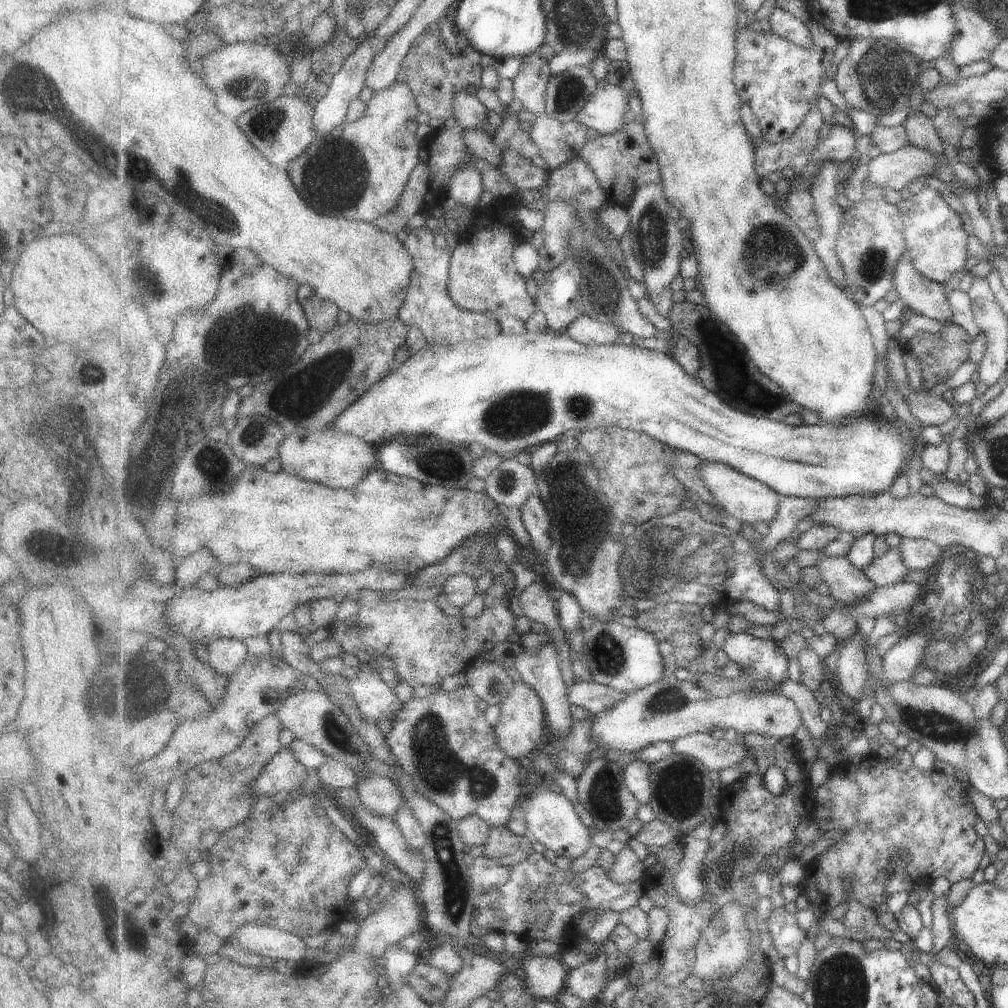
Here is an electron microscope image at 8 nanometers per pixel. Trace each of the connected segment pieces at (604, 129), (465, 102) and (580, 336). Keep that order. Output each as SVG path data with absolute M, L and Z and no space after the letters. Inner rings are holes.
M605 80L600 83L593 99L577 116L594 134L614 135L624 128L631 109L631 93Z
M468 91L457 92L456 116L458 127L462 129L482 129L488 122L488 108L474 93Z
M583 314L572 321L564 331L574 340L585 345L606 345L616 343L622 333L626 333L613 322L604 322Z

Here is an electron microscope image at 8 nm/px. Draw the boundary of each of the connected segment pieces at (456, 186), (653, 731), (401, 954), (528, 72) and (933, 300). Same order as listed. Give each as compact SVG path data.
M476 167L458 168L449 188L451 199L458 200L473 210L479 210L479 203L484 194L484 176Z
M675 675L664 677L649 687L630 693L626 700L610 710L595 715L594 740L598 747L610 752L636 753L660 741L675 743L692 733L710 733L715 728L732 728L744 735L760 732L784 738L793 737L805 726L800 707L782 694L766 692L752 698L739 693L706 697L705 688L694 680L679 680Z
M392 945L386 950L385 970L387 980L394 991L401 991L411 984L411 976L422 962L419 951L406 952L398 945Z
M534 51L524 58L519 74L513 79L516 98L537 117L548 110L547 94L552 76L549 61L539 51Z
M904 253L900 259L895 283L907 308L921 315L953 324L953 306L950 304L946 286L924 276L916 268L911 254Z

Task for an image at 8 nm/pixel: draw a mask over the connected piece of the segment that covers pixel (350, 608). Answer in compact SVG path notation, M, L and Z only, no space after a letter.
M513 570L497 575L486 593L488 610L478 618L445 614L436 599L387 601L381 591L353 591L349 596L340 598L339 613L330 628L331 637L338 640L345 652L354 653L363 663L372 661L373 657L387 655L396 665L399 682L406 681L412 688L428 683L437 689L448 676L466 672L480 656L480 650L486 650L476 646L482 642L486 646L496 646L510 640L510 632L516 633L518 618L510 609L510 600L505 597L505 592L516 584L517 576Z

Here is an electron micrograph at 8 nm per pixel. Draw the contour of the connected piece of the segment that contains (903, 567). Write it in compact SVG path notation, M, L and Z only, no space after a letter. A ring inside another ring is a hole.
M889 549L881 558L872 560L872 564L864 571L877 584L878 587L894 586L903 583L911 568L905 561L903 550Z

